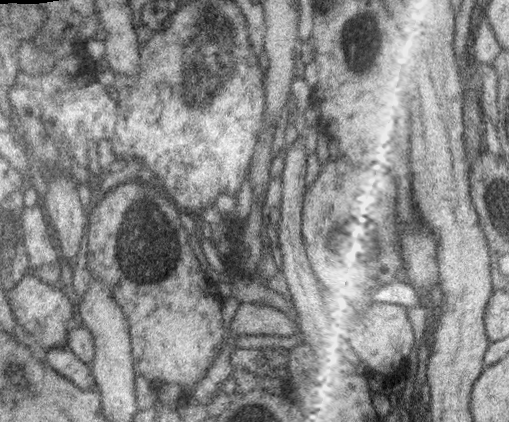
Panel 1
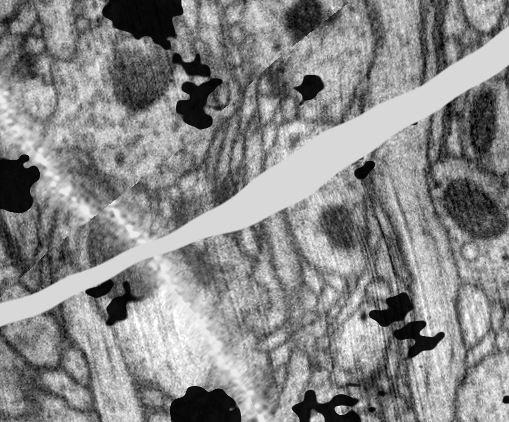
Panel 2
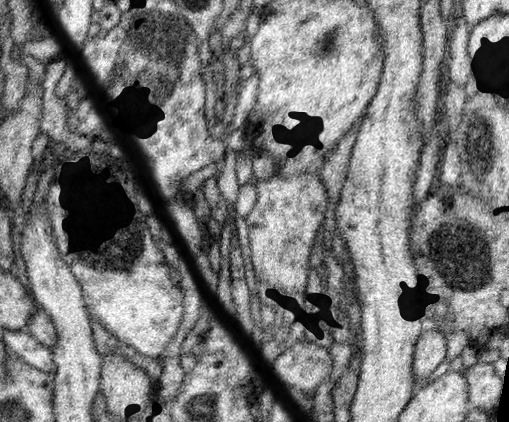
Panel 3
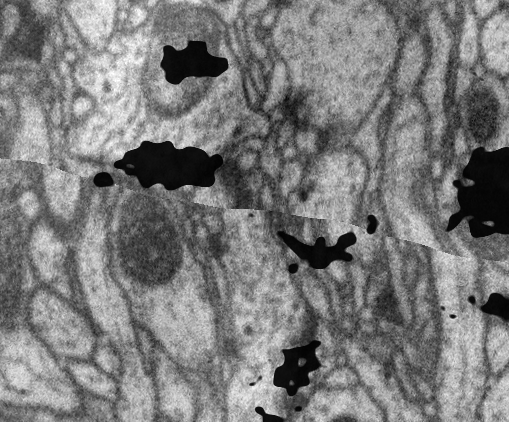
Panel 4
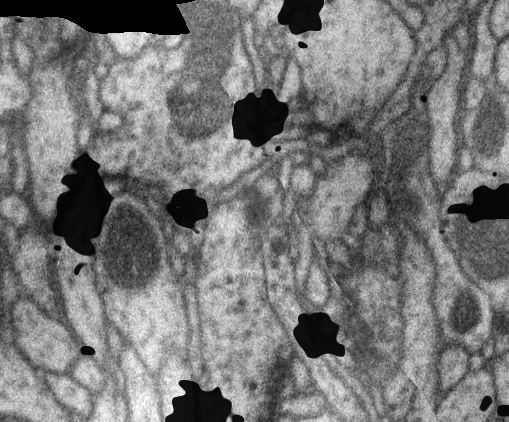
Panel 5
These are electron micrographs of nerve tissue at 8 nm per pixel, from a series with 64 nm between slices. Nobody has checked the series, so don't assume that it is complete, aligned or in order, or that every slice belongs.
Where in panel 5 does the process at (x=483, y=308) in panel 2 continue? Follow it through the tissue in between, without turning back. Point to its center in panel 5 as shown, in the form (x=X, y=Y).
(x=454, y=365)

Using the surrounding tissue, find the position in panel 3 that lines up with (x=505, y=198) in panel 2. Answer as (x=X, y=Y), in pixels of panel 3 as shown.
(x=495, y=251)

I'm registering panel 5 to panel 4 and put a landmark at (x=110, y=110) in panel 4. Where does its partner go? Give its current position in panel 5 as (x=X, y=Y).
(x=136, y=128)

